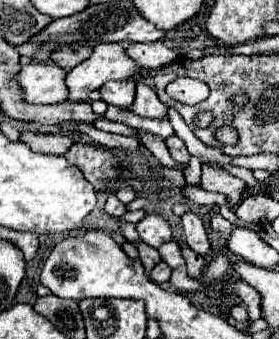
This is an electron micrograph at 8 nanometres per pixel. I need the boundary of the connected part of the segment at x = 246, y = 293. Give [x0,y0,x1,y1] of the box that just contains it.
[233,281,261,321]

